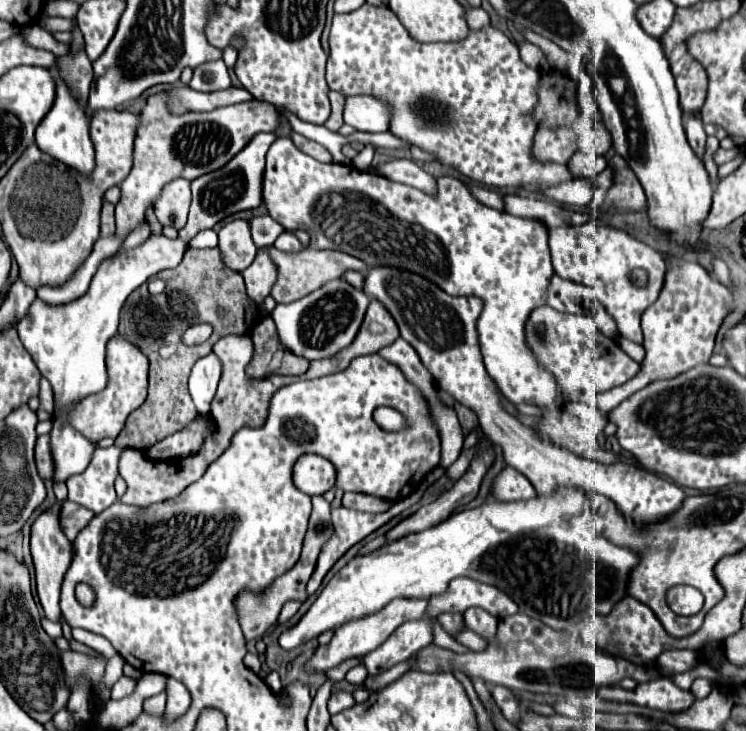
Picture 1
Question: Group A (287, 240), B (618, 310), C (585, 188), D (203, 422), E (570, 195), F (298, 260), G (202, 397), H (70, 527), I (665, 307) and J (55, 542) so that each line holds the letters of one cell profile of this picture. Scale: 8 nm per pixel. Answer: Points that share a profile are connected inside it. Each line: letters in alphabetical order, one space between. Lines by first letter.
A
B
C E
D
F
G
H
I
J

